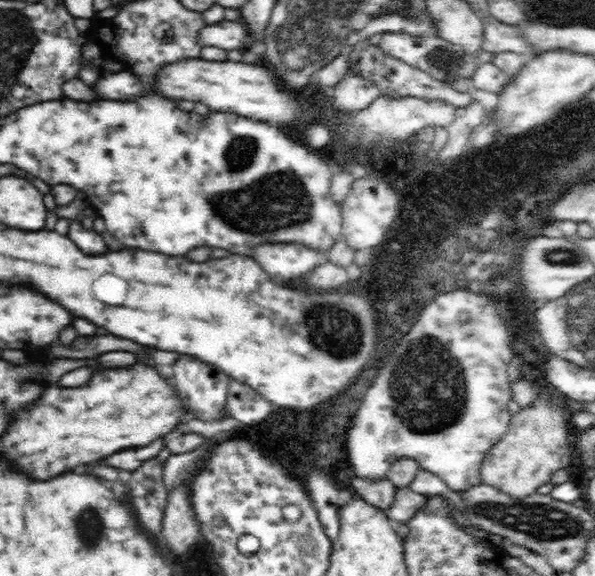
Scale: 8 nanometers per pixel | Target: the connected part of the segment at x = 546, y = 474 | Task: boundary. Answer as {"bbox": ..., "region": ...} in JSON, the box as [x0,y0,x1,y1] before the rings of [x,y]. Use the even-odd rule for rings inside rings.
{"bbox":[481,391,576,496],"region":[[[542,391],[530,409],[511,416],[506,433],[482,460],[481,483],[492,484],[512,496],[534,495],[538,487],[550,482],[554,471],[565,468],[572,459],[572,443],[576,437],[570,433],[570,427],[564,425],[566,415],[560,407],[558,397]]]}

